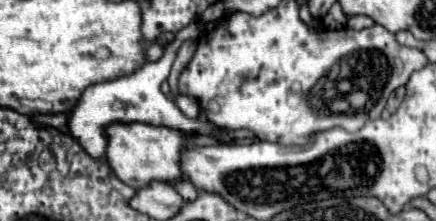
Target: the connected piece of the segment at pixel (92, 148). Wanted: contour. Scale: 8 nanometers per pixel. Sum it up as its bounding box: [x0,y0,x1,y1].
[68,19,234,159]

